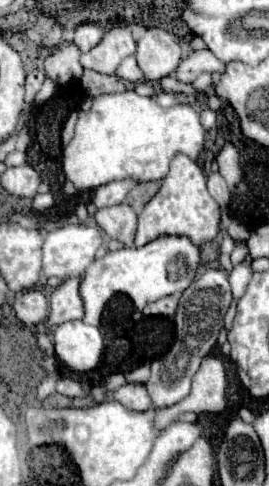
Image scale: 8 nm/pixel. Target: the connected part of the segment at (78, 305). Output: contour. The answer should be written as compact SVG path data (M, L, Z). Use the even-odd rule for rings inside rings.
M82 277L66 279L60 287L56 287L50 295L50 323L62 323L84 317L84 301L80 297L80 281Z

